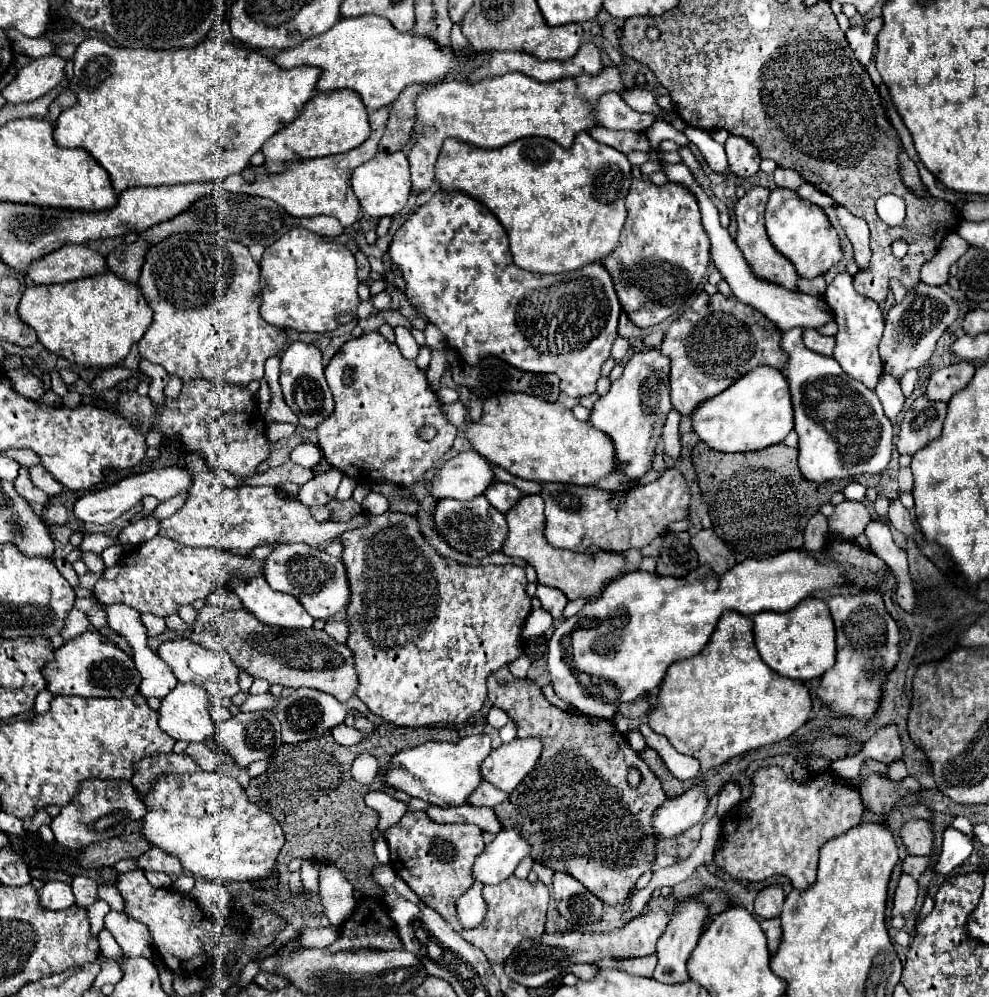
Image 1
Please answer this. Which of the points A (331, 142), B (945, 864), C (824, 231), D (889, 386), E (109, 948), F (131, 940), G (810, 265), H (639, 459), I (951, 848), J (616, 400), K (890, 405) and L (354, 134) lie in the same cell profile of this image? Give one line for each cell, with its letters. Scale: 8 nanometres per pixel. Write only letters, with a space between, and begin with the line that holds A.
A L
B I
C G
D K
E
F
H J

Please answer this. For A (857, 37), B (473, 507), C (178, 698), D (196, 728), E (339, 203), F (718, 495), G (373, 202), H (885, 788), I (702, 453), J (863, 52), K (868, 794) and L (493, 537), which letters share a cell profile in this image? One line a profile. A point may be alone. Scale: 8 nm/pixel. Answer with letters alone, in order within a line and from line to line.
A J
B L
C D
E
F I
G
H K

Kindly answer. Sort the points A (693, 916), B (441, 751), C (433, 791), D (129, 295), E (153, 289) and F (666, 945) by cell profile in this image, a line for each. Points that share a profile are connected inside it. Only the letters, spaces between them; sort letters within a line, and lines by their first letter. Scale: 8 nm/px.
A F
B C
D
E

